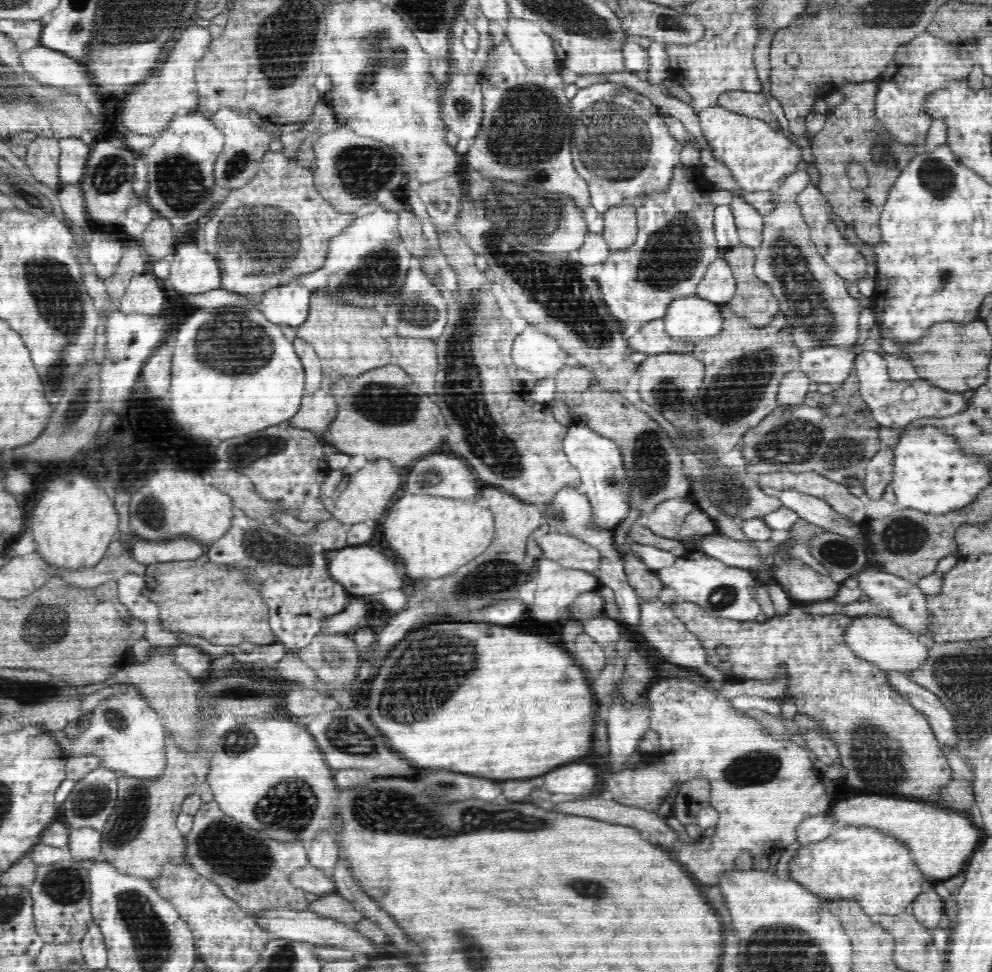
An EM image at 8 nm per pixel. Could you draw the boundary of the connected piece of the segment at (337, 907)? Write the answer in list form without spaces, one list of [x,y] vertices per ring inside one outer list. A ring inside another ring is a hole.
[[[330,892],[308,904],[308,910],[336,921],[356,923],[364,919],[364,913],[358,911],[352,903],[344,899],[338,892]]]

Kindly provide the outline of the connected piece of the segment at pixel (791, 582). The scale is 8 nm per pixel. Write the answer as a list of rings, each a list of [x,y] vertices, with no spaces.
[[[795,558],[780,562],[772,578],[792,600],[808,600],[807,604],[831,599],[841,586],[839,582],[832,580],[832,577],[820,574]]]

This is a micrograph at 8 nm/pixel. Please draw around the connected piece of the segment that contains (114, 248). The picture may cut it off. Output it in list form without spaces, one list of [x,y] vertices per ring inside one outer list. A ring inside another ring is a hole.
[[[96,232],[89,236],[87,249],[90,262],[96,269],[96,275],[105,282],[114,274],[115,266],[123,253],[122,244],[118,240],[110,240],[102,232]]]

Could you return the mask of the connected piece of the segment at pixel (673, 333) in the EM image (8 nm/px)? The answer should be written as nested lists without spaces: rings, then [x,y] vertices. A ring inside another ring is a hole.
[[[695,294],[674,299],[667,306],[663,322],[670,337],[694,342],[714,338],[723,328],[719,305]]]

